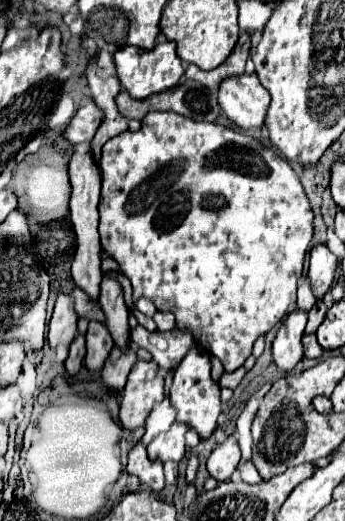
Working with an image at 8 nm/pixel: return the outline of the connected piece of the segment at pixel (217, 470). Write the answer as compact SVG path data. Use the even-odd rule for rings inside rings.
M230 435L224 443L220 443L208 457L206 467L210 477L214 477L216 481L228 481L230 475L236 471L240 463L240 447L234 439L234 435Z

